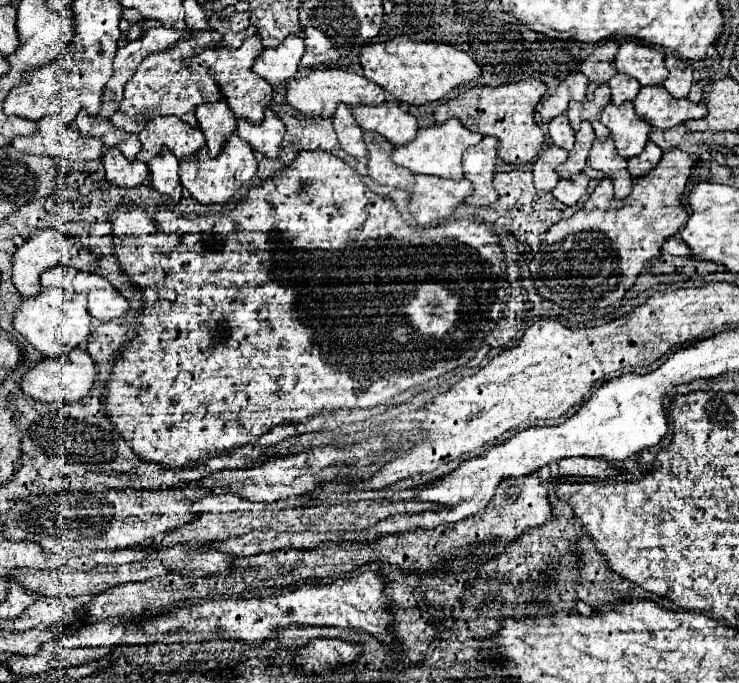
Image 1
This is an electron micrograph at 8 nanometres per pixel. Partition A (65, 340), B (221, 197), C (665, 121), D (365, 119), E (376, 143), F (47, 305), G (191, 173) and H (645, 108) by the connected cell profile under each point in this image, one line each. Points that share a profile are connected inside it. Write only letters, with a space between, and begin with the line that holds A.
A F
B G
C H
D
E

